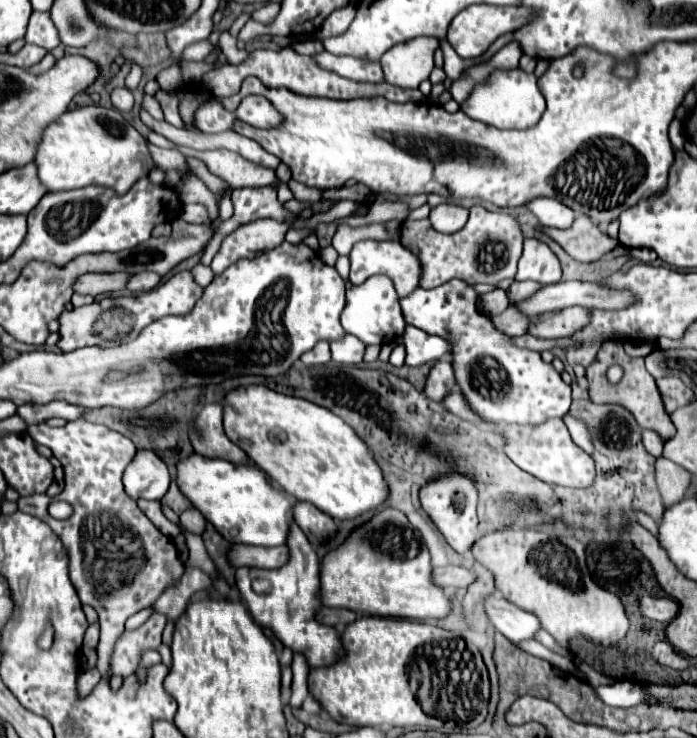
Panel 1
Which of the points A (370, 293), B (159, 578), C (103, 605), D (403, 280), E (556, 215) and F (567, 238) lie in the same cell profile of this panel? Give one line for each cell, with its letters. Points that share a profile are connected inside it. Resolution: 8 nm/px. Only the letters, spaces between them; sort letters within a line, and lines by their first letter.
A
B C
D
E
F

